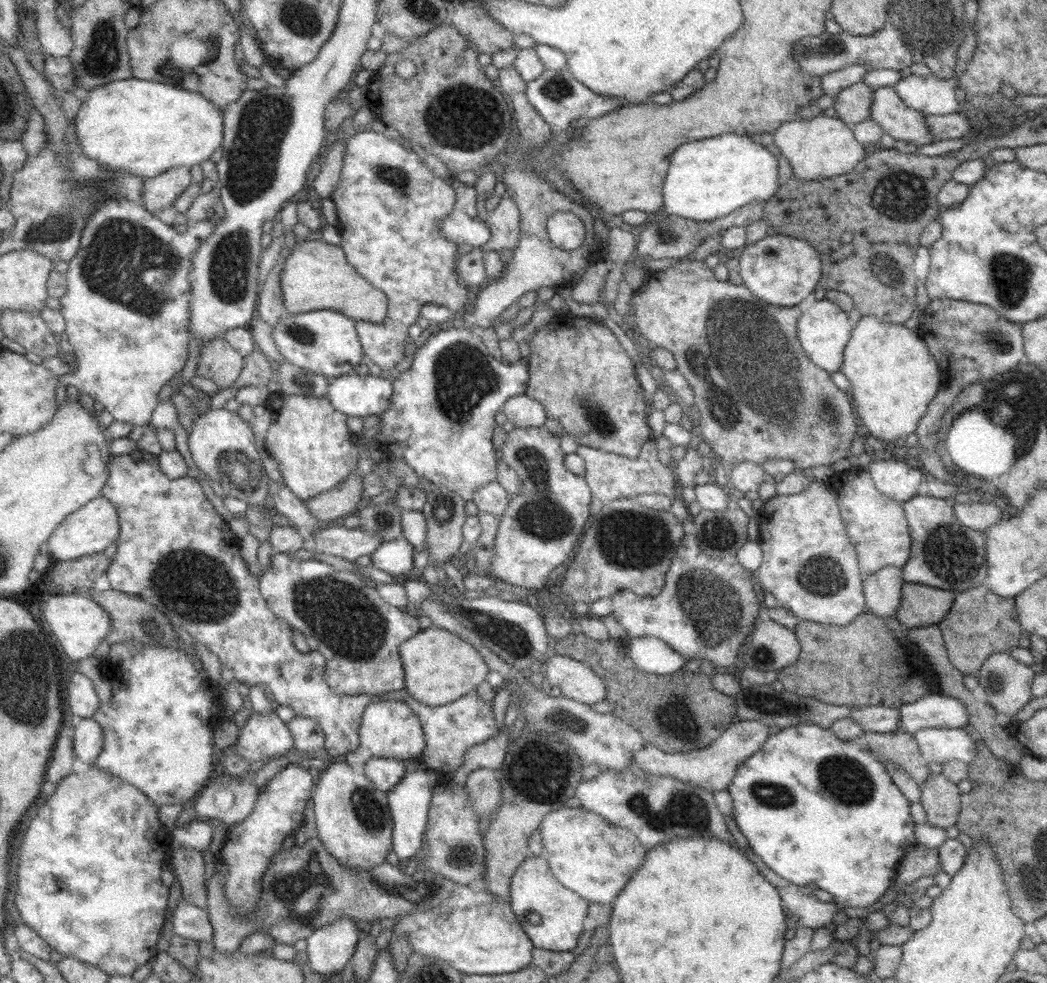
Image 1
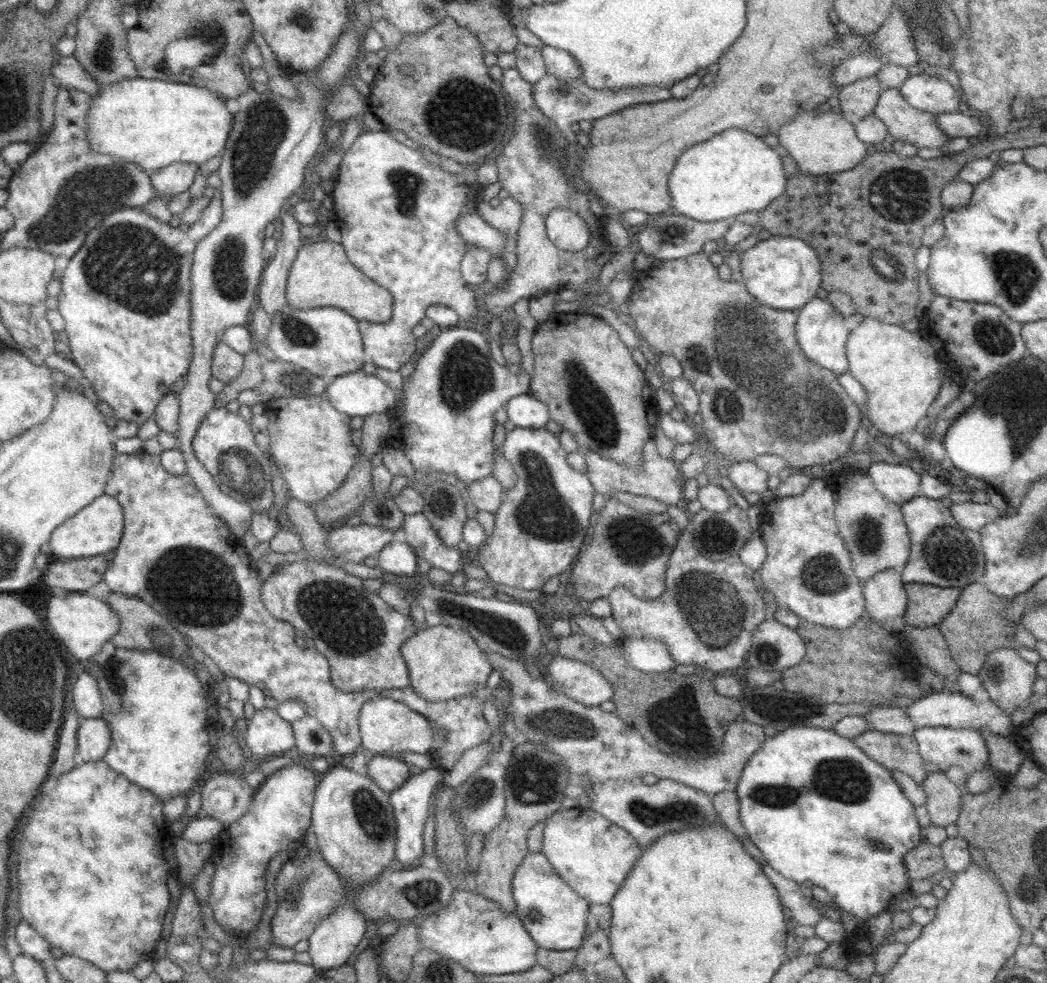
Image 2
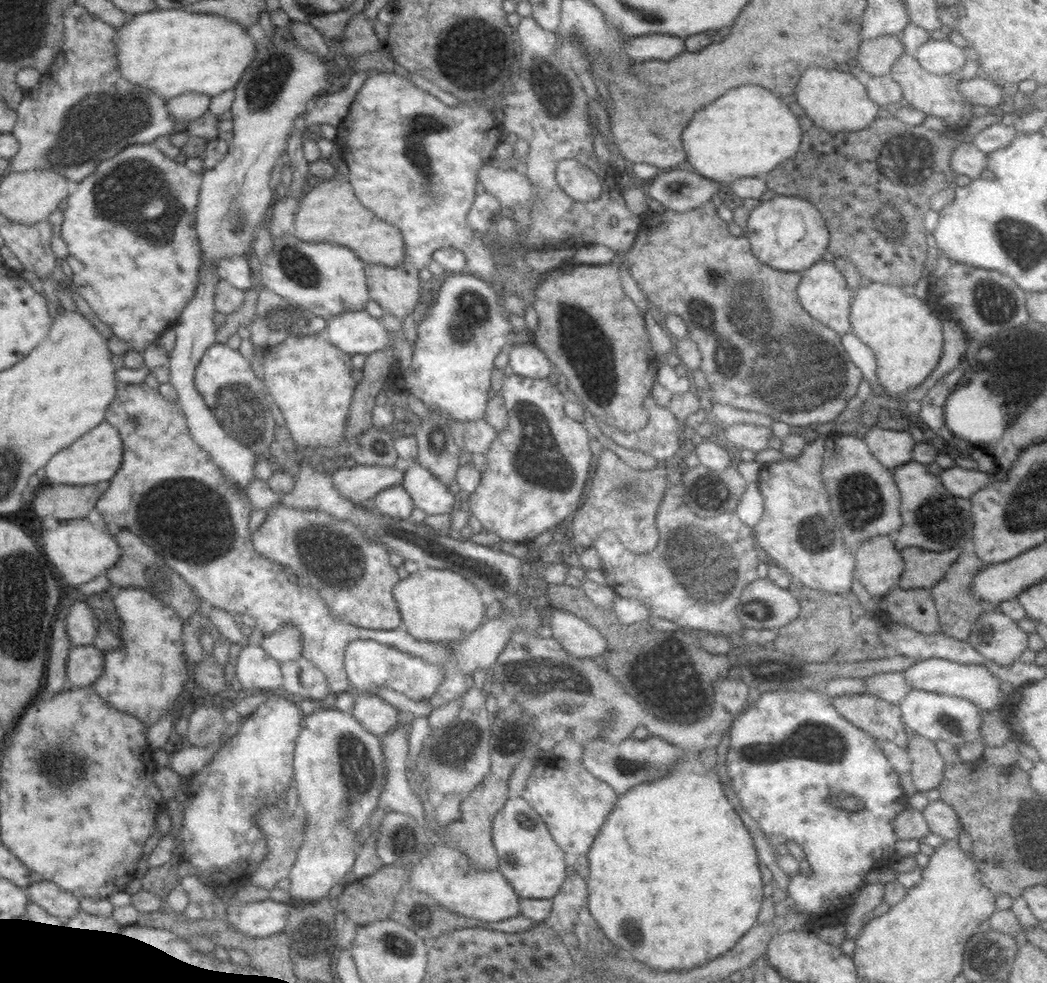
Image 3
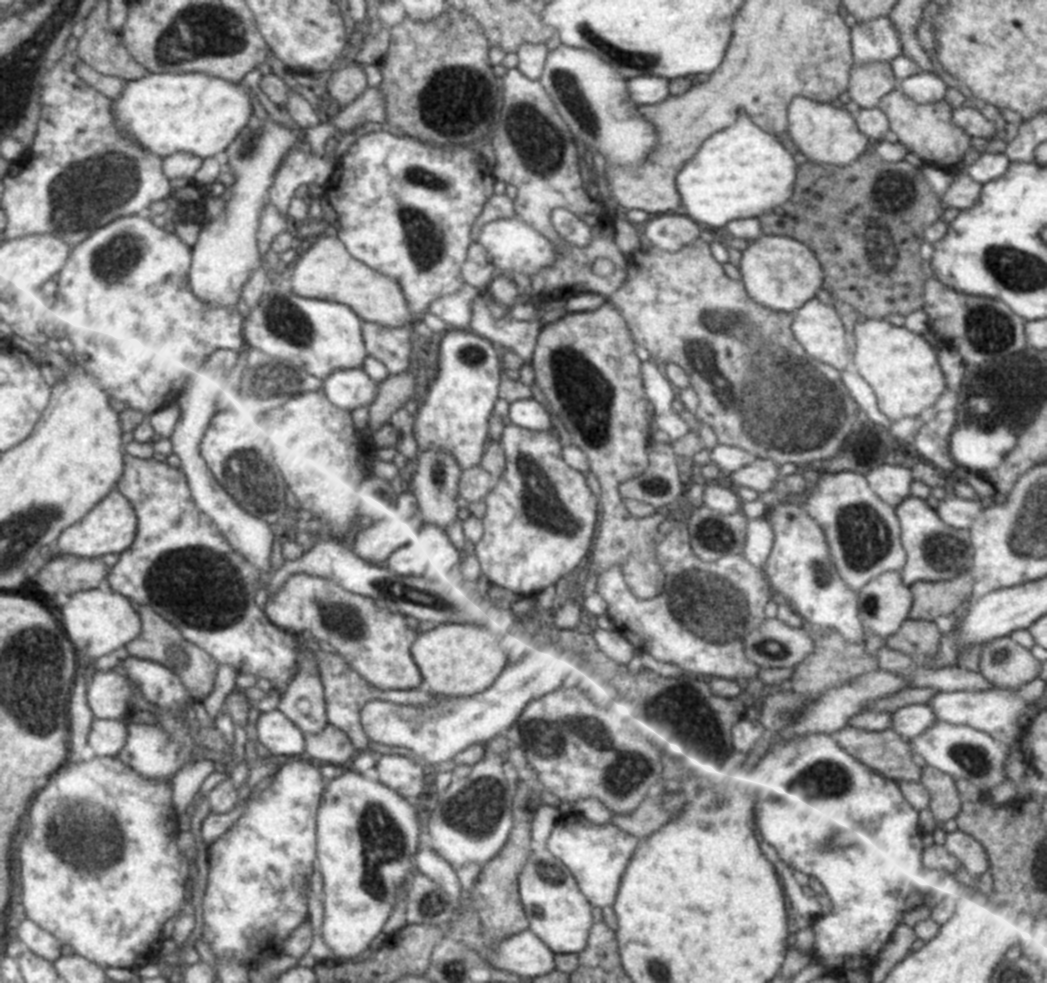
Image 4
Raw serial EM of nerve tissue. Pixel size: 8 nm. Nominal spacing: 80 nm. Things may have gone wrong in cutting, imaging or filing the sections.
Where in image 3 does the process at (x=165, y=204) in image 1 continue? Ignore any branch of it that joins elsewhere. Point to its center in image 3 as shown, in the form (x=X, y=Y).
(x=190, y=107)

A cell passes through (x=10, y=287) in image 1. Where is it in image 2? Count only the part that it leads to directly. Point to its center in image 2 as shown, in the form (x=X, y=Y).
(x=22, y=276)

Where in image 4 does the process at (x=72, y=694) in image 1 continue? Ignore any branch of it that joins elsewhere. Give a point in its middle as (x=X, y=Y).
(x=110, y=695)

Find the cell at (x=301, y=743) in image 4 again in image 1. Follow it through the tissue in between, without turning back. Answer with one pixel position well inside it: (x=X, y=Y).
(x=265, y=737)

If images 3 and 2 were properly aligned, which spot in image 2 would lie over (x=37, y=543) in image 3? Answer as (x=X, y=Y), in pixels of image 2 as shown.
(x=46, y=616)

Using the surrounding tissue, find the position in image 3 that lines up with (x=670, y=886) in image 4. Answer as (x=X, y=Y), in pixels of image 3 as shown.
(x=646, y=838)

